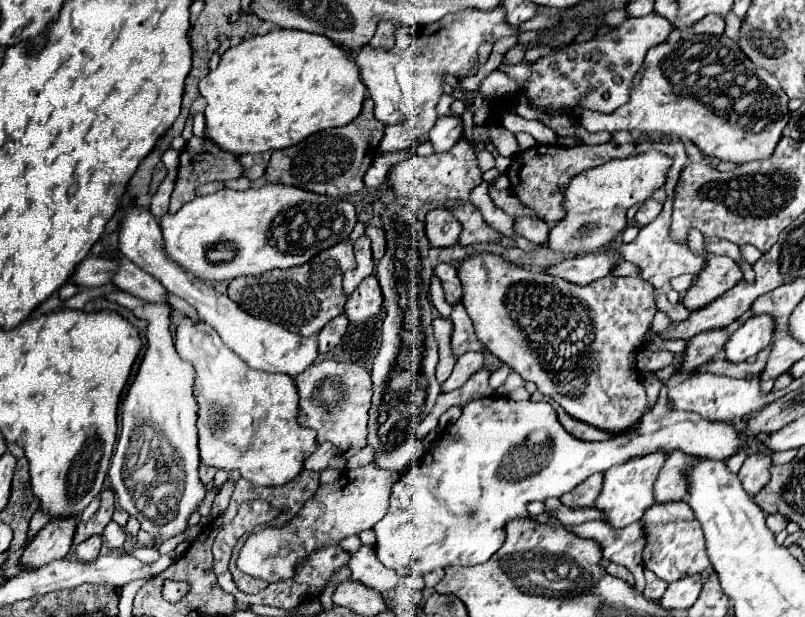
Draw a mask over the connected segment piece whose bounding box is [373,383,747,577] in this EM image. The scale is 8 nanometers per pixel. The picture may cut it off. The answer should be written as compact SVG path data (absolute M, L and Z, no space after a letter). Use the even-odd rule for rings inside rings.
M665 383L661 386L655 407L643 415L639 427L635 427L627 435L617 435L605 441L591 443L569 435L557 421L557 413L549 403L511 401L507 397L485 397L467 401L465 405L461 405L461 417L447 429L443 429L437 439L437 445L425 451L423 457L415 461L407 469L407 473L393 485L389 495L389 509L385 517L373 527L377 533L377 559L401 577L411 573L425 575L437 567L485 563L505 543L505 523L527 517L527 503L561 497L593 473L605 473L615 465L651 455L655 451L663 451L667 455L671 451L685 451L687 455L695 457L729 459L739 449L747 447L747 439L741 437L741 433L733 425L707 421L701 415L669 407Z

